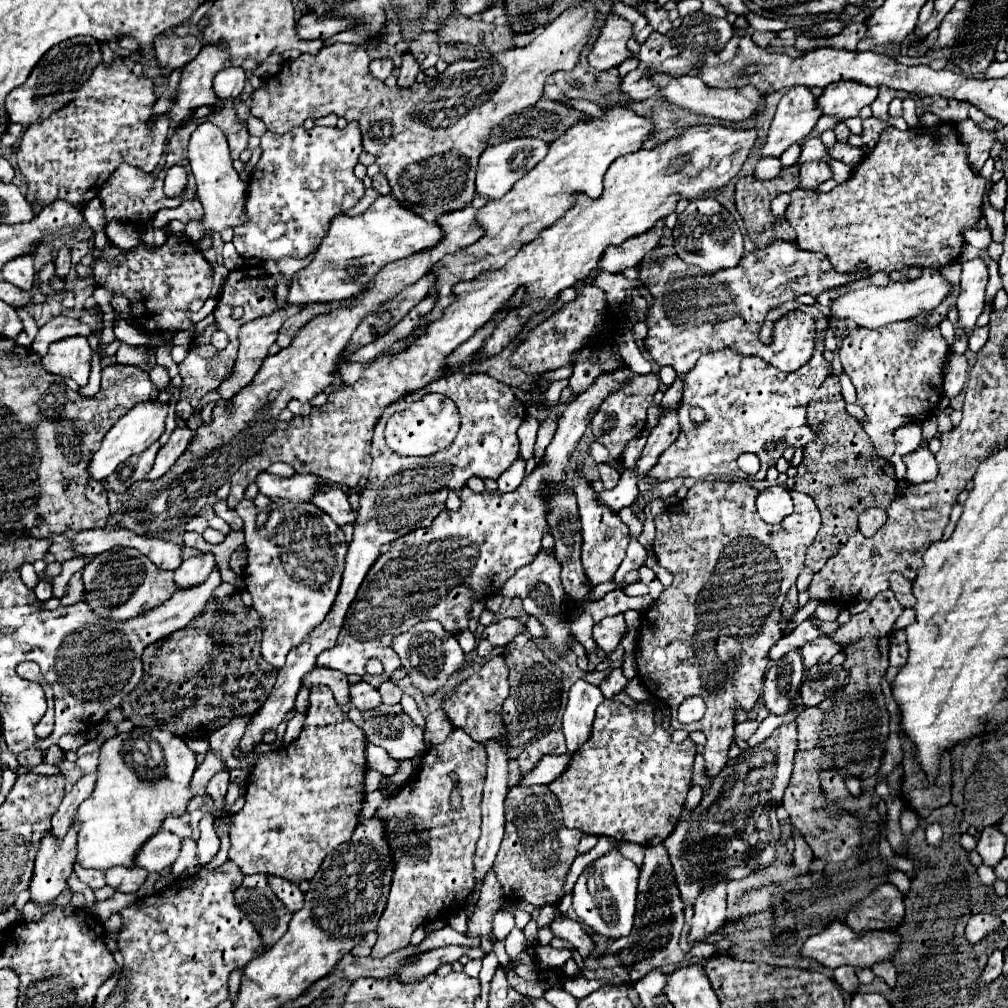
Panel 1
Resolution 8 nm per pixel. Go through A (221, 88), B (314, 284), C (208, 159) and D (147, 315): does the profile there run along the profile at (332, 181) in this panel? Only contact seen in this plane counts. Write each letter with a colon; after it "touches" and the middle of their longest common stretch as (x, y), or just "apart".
A: apart
B: touches (327, 232)
C: touches (245, 207)
D: apart

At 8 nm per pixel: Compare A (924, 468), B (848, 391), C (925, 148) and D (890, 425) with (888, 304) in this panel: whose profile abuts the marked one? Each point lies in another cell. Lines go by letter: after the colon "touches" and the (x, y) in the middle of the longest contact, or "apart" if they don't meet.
A: apart
B: apart
C: touches (933, 267)
D: touches (884, 325)

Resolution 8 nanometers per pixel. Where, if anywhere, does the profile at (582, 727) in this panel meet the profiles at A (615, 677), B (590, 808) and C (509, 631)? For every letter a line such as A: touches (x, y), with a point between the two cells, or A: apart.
A: touches (602, 693)
B: touches (590, 729)
C: apart

